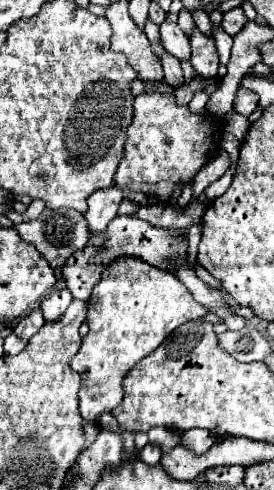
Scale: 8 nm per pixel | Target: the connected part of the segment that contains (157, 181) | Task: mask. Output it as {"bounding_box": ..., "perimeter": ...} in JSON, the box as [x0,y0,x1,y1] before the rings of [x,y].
{"bounding_box":[114,93,222,205],"perimeter":[[[140,93],[134,97],[134,117],[126,131],[124,155],[114,175],[114,185],[122,189],[124,199],[138,205],[168,203],[176,189],[184,189],[196,173],[218,153],[222,121],[206,109],[192,113],[188,105],[178,105],[172,93]]]}

